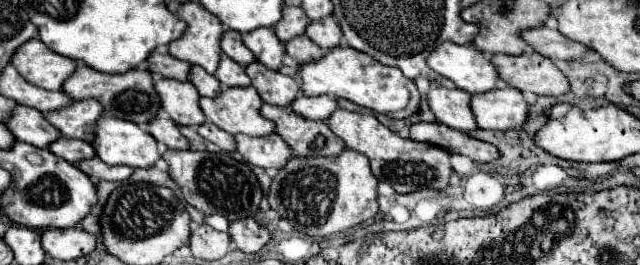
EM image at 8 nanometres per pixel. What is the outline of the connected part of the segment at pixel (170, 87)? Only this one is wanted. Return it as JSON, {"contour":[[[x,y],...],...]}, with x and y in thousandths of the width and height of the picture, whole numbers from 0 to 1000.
{"contour":[[[242,287],[242,340],[252,362],[255,415],[261,415],[277,468],[311,475],[320,460],[317,423],[311,415],[314,355],[298,309],[273,309],[267,294]]]}

